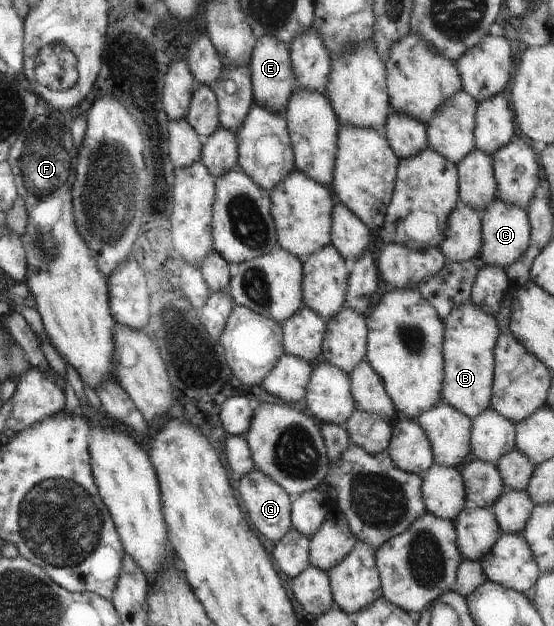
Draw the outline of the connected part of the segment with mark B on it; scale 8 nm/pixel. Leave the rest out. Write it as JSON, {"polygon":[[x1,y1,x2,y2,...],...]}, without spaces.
{"polygon":[[472,301,460,304,444,321,444,381,442,401,463,413,471,421,490,408,494,371,494,348,498,327,494,316]]}

